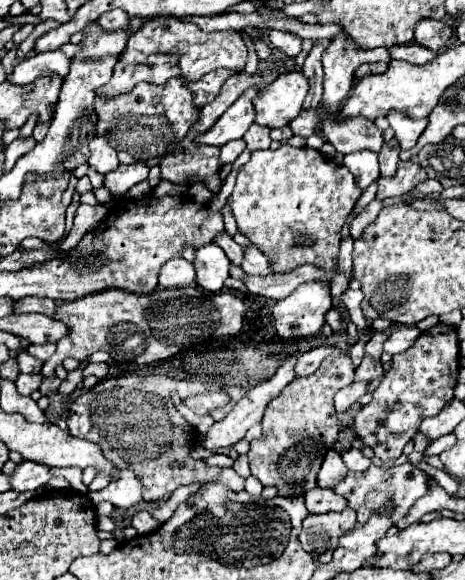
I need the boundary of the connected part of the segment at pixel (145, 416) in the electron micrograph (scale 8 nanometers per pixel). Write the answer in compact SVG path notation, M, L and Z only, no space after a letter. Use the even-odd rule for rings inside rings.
M120 376L100 380L94 388L78 396L68 414L70 434L100 444L104 456L118 468L128 468L144 484L144 500L160 502L166 500L178 486L184 484L204 484L204 482L224 482L234 492L240 492L240 482L244 482L232 468L210 468L202 460L192 460L188 454L196 444L196 430L178 414L170 400L170 392L176 390L184 400L196 392L222 388L230 394L230 402L212 412L214 420L222 420L228 410L244 396L240 386L220 386L198 380L176 380L170 376ZM172 460L184 460L184 468L170 468Z

